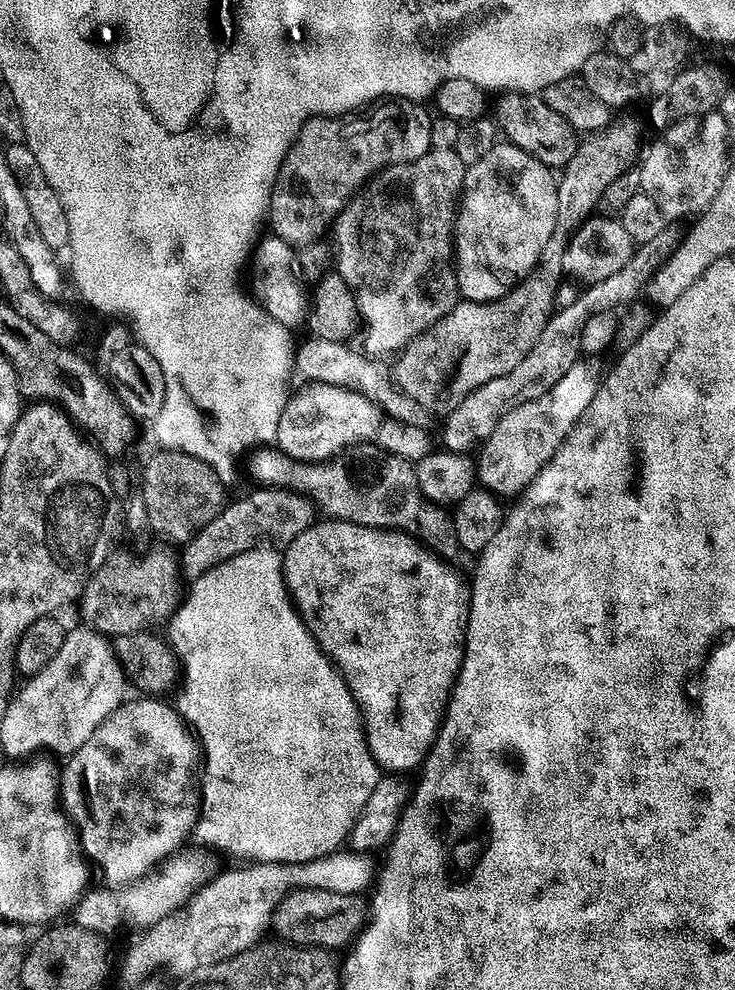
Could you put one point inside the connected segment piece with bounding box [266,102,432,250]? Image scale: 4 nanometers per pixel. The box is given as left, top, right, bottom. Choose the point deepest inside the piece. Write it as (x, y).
(330, 159)

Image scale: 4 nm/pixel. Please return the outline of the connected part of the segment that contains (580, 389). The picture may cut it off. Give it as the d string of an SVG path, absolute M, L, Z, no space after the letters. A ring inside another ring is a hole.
M578 362L566 370L562 378L542 398L526 402L510 414L506 414L494 426L494 430L479 449L480 460L475 461L476 478L481 489L487 489L497 498L504 496L519 497L524 487L542 471L545 464L560 449L572 427L582 418L586 406L594 398L598 387L598 376Z

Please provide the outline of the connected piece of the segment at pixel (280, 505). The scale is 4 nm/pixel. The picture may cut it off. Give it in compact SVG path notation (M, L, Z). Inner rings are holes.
M260 486L241 500L225 503L216 517L183 545L181 553L182 572L189 581L206 574L214 566L235 556L245 556L247 552L283 550L302 530L314 523L313 509L303 496L287 489Z

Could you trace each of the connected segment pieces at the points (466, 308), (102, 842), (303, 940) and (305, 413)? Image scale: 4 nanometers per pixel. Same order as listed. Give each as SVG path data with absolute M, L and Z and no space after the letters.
M613 119L603 132L595 138L579 145L570 158L570 162L559 173L556 185L556 217L554 218L554 230L550 234L550 240L546 246L542 246L540 262L532 267L532 271L524 277L520 283L510 289L502 298L497 300L466 300L461 299L452 307L437 324L432 324L423 334L415 336L408 344L405 344L399 353L400 361L394 364L396 384L401 387L403 395L413 400L420 408L428 412L440 412L447 414L455 410L458 402L466 398L478 386L486 386L494 378L502 378L502 374L510 374L526 354L530 354L530 346L538 342L538 334L546 326L554 309L557 307L556 292L562 286L565 279L562 270L562 254L566 250L568 241L572 239L572 233L596 212L598 198L602 198L602 190L610 186L626 171L629 171L637 163L640 148L640 132L632 120Z
M136 698L140 700L125 699L116 710L108 718L106 722L102 722L102 726L98 726L98 730L94 730L94 734L90 734L90 738L86 738L86 742L82 742L82 746L78 746L78 750L67 757L65 766L62 768L62 777L60 779L60 792L62 795L62 806L68 813L72 822L76 825L78 834L82 839L83 851L88 858L104 871L104 876L111 885L127 884L130 880L136 880L139 876L151 871L165 857L171 855L181 847L180 844L184 839L193 835L196 822L200 818L200 801L198 795L198 769L202 764L202 749L198 743L197 737L191 728L184 723L179 712L171 703L163 704L160 698Z
M299 888L296 892L289 892L282 898L282 902L274 910L272 915L271 931L277 932L281 941L298 944L305 948L327 948L337 950L343 944L351 945L356 937L360 935L362 929L370 919L370 904L363 895L351 892L350 894L338 894L334 890L310 890L309 888Z
M308 382L289 395L284 403L282 414L278 418L278 430L276 431L275 447L285 452L290 458L305 462L319 462L327 460L352 447L353 444L362 444L371 441L376 435L382 419L380 408L371 400L371 395L364 395L353 388L336 384L322 384Z

